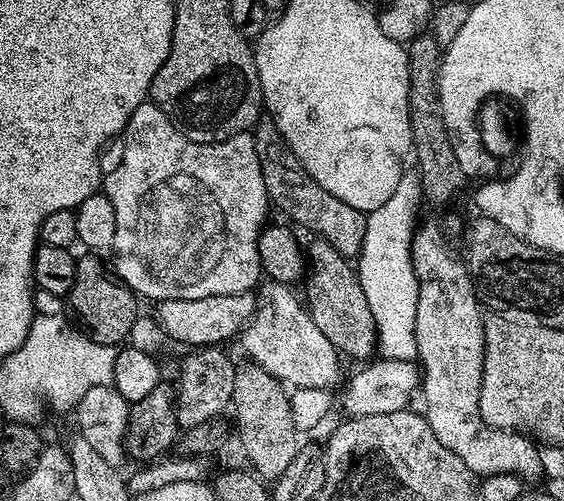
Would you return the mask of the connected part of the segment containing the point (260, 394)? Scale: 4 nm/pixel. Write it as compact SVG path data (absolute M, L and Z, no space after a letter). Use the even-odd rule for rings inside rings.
M245 362L237 368L231 412L237 415L237 432L241 435L241 448L249 459L248 467L266 482L276 482L281 477L299 447L299 429L293 421L295 408L284 391L281 381L258 364Z

